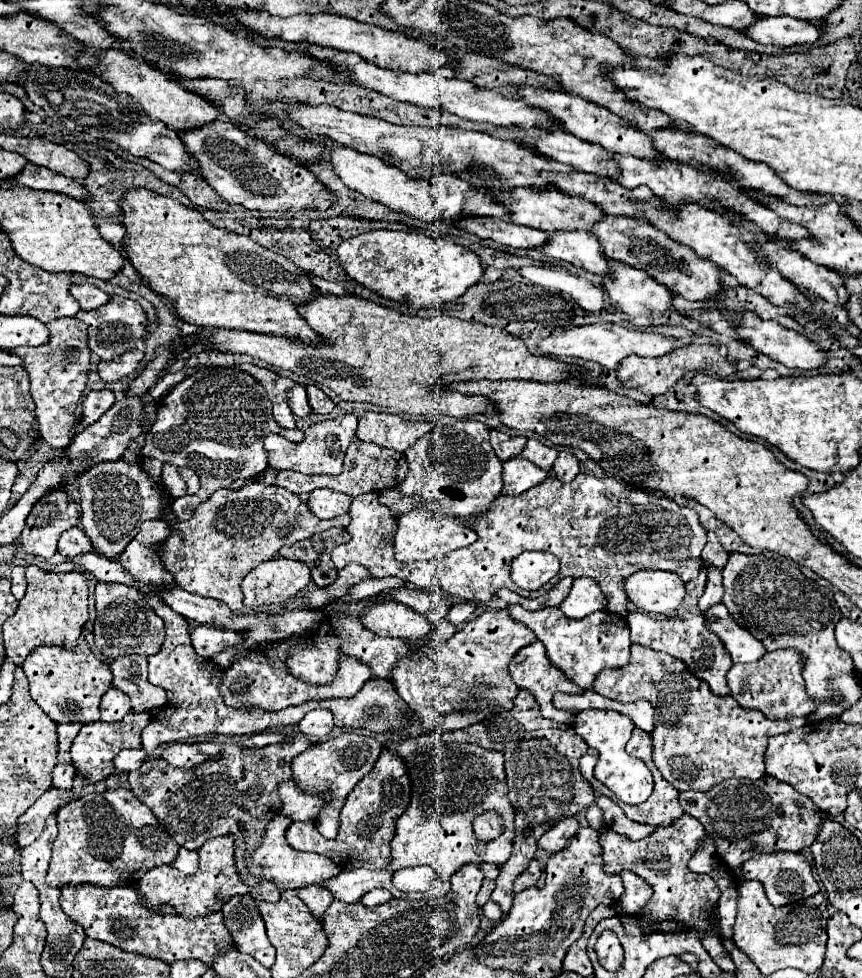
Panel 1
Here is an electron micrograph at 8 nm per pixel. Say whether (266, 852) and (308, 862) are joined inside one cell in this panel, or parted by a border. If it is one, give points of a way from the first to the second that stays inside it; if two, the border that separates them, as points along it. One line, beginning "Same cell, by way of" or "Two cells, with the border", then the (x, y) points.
Same cell, by way of (298, 869)

